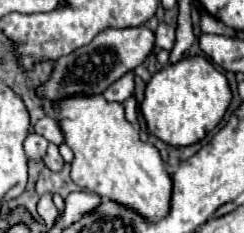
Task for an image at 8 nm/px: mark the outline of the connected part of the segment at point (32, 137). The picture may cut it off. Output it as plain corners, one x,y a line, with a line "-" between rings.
31,132
27,138
25,138
25,154
33,160
41,160
43,158
43,152
47,150
47,140
35,132

